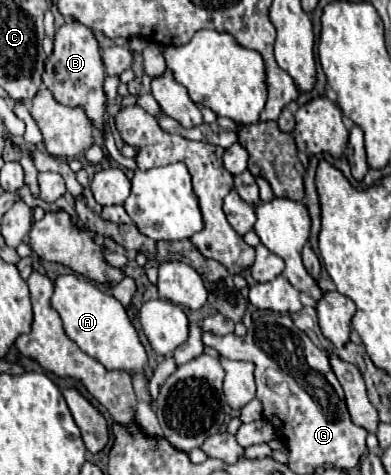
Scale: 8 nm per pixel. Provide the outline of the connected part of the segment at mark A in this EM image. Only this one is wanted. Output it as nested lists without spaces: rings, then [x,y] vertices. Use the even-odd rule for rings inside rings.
[[[60,275],[54,279],[54,295],[50,299],[64,323],[66,335],[90,357],[100,361],[106,369],[144,371],[148,365],[146,351],[138,339],[126,309],[112,295],[104,293],[96,283],[78,275]]]

